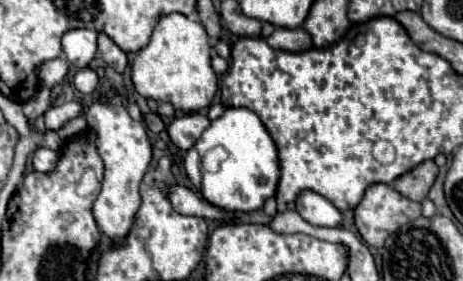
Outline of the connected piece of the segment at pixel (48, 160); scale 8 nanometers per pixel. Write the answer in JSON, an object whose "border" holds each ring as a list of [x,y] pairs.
{"border":[[[37,149],[37,153],[33,155],[33,167],[35,171],[39,173],[49,173],[57,167],[57,161],[59,161],[59,151],[51,151],[51,149]]]}

